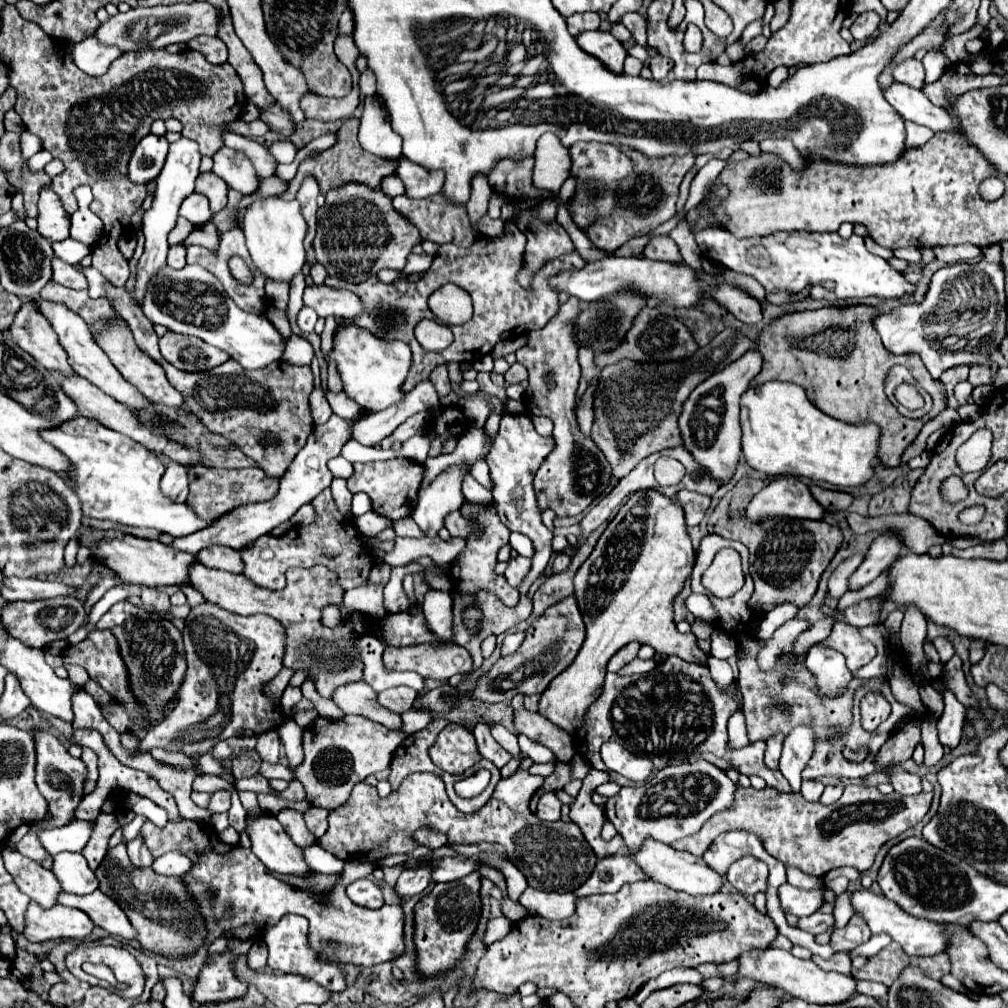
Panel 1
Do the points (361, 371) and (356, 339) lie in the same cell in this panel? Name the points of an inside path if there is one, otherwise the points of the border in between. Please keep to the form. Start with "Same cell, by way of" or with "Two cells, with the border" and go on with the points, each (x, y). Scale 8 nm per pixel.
Same cell, by way of (360, 355)

